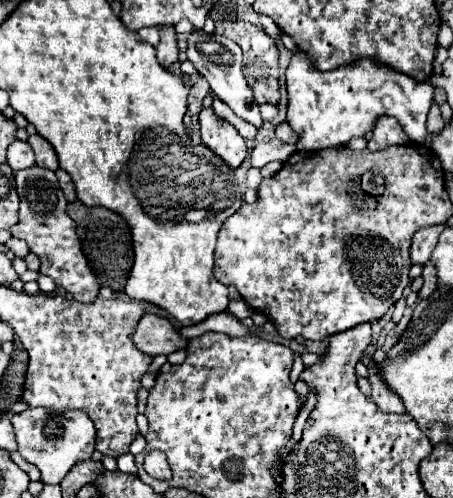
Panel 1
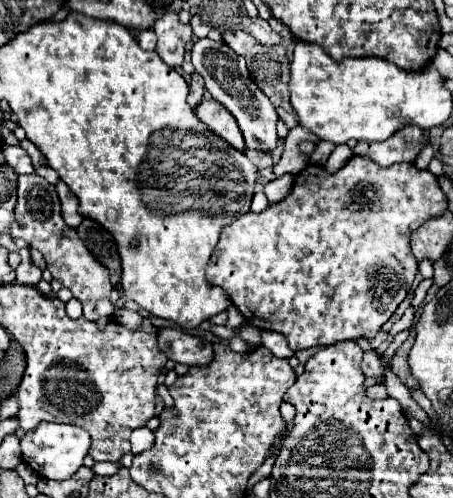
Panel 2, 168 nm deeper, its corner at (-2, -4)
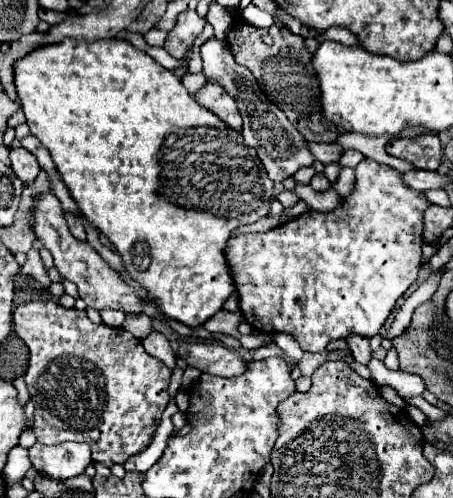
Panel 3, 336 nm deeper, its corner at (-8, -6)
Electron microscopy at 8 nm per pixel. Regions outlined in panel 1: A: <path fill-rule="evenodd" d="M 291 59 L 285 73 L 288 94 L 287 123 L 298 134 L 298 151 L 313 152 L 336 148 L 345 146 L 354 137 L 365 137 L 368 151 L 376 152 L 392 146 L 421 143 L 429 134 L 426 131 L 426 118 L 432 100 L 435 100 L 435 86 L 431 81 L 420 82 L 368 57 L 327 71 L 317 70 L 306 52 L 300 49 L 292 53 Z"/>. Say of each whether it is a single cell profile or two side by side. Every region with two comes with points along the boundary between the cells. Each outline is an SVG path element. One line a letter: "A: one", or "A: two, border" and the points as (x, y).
A: two, border (367, 138), (376, 121), (382, 115), (387, 115), (397, 119), (403, 131), (413, 142)

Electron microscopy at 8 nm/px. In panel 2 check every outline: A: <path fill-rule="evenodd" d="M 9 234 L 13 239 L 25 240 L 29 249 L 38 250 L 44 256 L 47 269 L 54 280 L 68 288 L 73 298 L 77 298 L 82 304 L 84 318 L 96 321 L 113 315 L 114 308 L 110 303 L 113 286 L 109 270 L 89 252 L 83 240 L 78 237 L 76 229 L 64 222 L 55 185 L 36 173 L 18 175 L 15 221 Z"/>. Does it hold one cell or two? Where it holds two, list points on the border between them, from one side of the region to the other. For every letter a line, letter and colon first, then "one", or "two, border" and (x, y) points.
A: one

